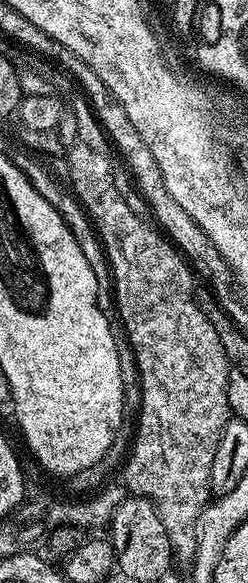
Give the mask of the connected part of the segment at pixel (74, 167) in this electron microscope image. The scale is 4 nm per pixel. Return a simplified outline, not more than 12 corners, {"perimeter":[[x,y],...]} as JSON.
{"perimeter":[[88,96],[70,191],[112,272],[140,374],[122,482],[173,560],[232,415],[189,260],[136,217]]}

